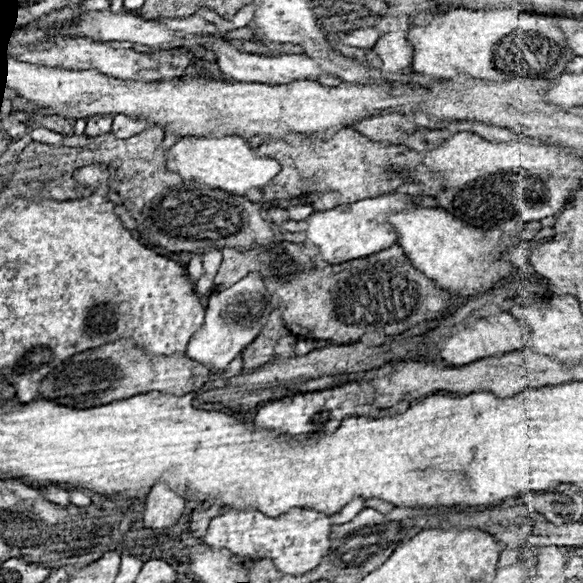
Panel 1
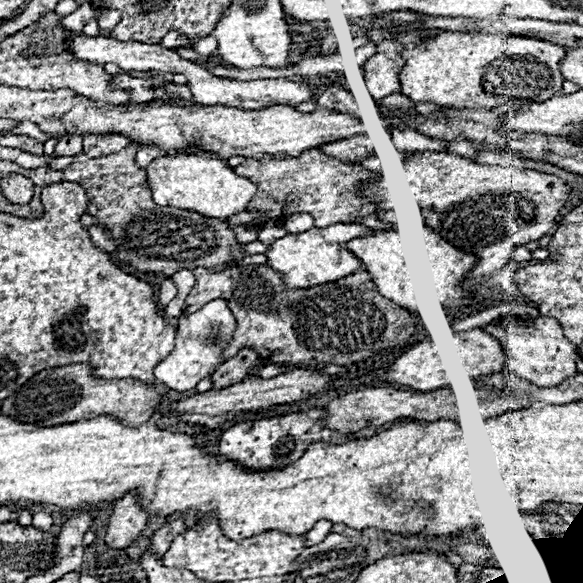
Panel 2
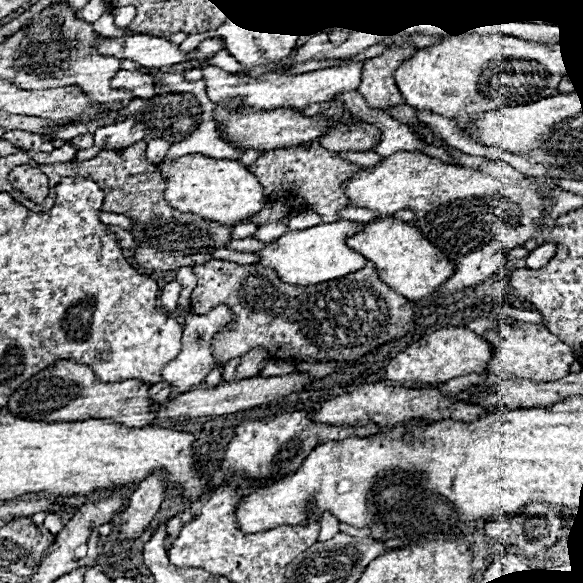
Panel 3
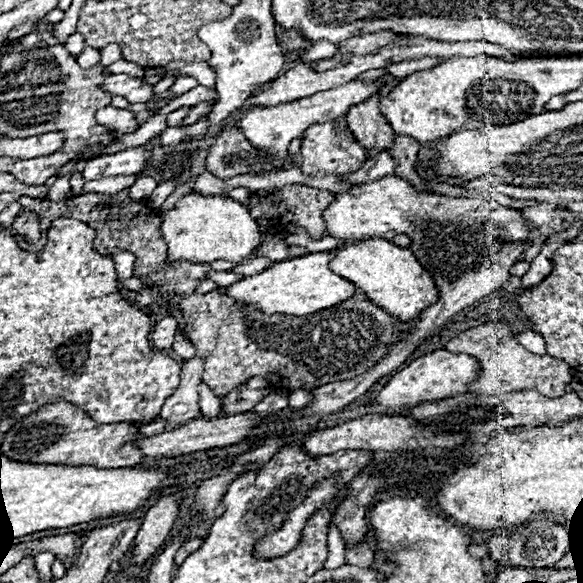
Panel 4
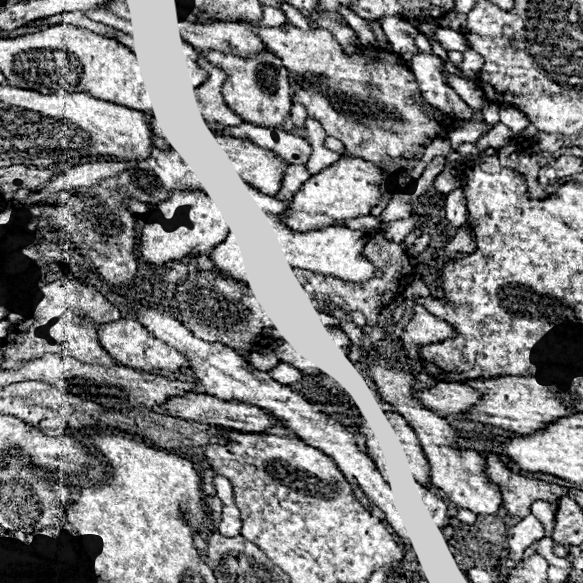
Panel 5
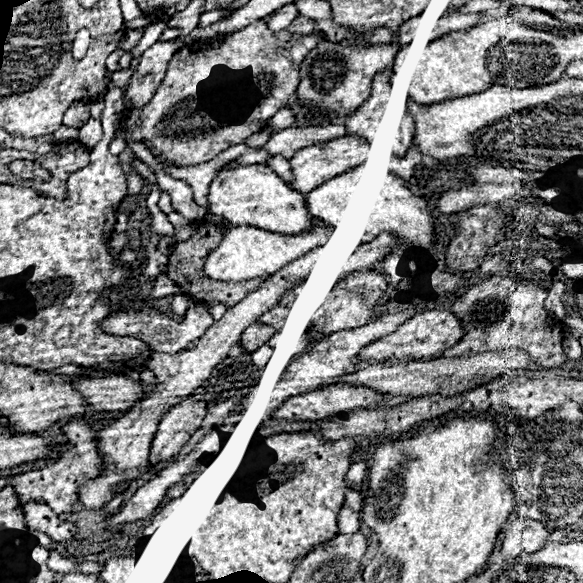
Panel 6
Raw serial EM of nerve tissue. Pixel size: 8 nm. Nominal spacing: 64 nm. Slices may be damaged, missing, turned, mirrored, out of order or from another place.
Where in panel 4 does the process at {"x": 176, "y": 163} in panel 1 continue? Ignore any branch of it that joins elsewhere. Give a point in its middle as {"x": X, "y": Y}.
{"x": 201, "y": 229}

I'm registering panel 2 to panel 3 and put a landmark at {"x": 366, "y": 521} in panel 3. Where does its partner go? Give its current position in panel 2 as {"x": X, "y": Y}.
{"x": 360, "y": 523}

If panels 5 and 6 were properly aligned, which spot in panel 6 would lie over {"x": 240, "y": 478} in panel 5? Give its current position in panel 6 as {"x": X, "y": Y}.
{"x": 334, "y": 472}

